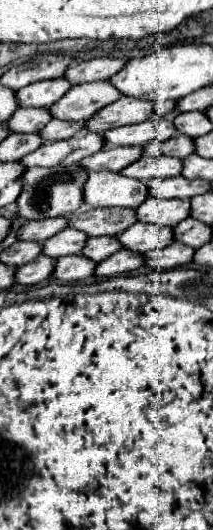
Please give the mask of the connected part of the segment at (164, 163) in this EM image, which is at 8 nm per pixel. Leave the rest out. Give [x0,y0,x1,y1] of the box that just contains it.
[121,157,183,181]

